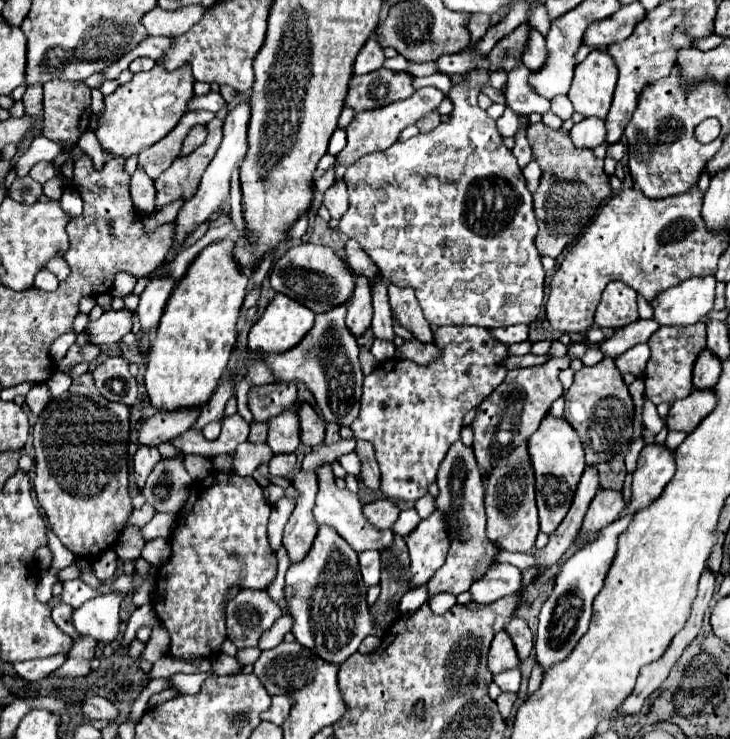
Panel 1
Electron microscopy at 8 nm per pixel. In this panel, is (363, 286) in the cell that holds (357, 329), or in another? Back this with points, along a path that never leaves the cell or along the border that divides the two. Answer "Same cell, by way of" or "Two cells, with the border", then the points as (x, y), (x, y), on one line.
Same cell, by way of (358, 308)

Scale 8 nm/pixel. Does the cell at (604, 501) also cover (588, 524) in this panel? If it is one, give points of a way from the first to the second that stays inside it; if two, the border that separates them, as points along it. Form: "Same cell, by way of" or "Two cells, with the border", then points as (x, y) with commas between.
Same cell, by way of (599, 515)

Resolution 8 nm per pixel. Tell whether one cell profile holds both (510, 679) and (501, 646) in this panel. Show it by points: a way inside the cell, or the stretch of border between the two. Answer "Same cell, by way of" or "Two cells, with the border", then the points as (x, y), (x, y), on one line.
Two cells, with the border (494, 675), (499, 674), (499, 672), (504, 672), (505, 670), (510, 670), (519, 667)

